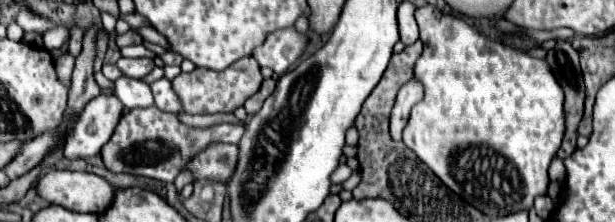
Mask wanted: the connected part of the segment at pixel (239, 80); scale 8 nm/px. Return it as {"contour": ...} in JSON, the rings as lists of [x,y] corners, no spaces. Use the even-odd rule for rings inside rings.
{"contour":[[[249,56],[249,58],[241,58],[241,60],[233,62],[223,72],[213,72],[213,70],[205,70],[205,68],[195,68],[189,74],[181,72],[171,84],[183,104],[183,112],[215,114],[215,112],[233,112],[237,106],[243,106],[243,102],[261,88],[263,74],[257,66],[257,60]]]}

